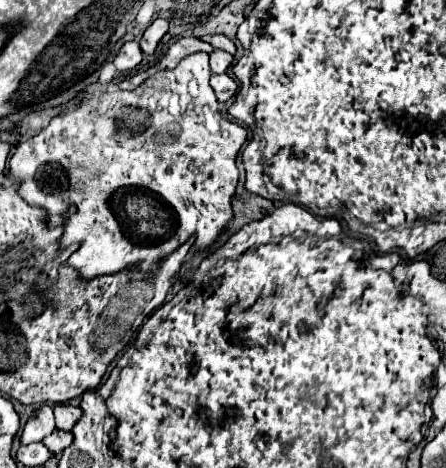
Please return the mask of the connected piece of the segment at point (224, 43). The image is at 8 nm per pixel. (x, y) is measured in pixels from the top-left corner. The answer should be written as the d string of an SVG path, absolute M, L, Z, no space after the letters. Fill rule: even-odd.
M222 34L202 36L202 40L204 40L204 42L208 42L208 44L212 44L212 46L214 46L214 48L218 48L218 50L226 50L228 54L236 54L236 46L234 46L234 42L232 42L230 38L222 36Z

